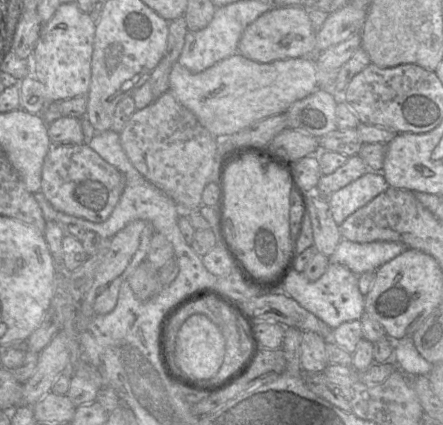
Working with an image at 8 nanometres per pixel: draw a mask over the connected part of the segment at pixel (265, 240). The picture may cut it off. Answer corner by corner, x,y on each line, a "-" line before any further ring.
246,155
227,168
224,190
223,227
228,243
241,262
258,280
274,281
279,276
290,249
289,195
291,187
286,172
260,157

